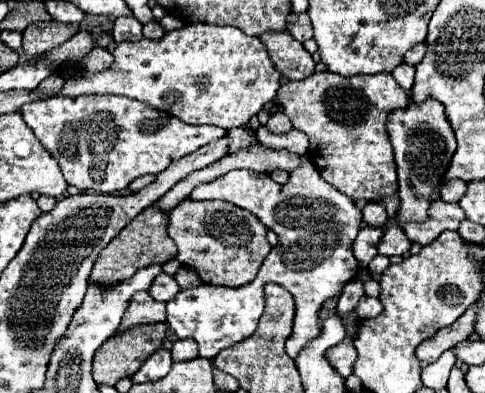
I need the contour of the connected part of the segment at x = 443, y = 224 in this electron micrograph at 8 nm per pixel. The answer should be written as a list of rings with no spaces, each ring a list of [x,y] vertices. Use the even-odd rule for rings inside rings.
[[[437,199],[431,203],[429,215],[425,221],[419,221],[419,223],[407,221],[403,225],[403,231],[411,239],[411,243],[429,245],[443,231],[447,231],[447,229],[455,231],[463,219],[465,219],[465,213],[457,203],[445,203],[445,201]]]

